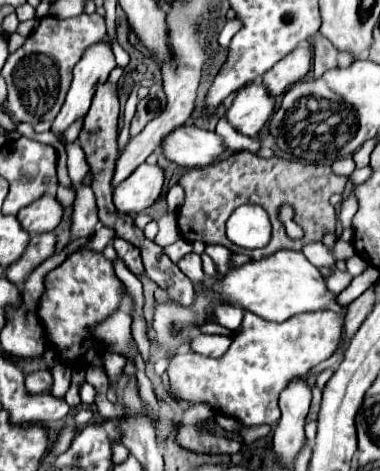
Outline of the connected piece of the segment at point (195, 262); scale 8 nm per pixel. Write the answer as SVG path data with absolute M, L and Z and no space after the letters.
M193 252L187 254L185 258L181 258L181 260L177 262L177 266L179 266L179 270L181 270L187 278L191 278L193 284L201 282L203 270L201 270L201 258L199 258L199 254L193 254Z

